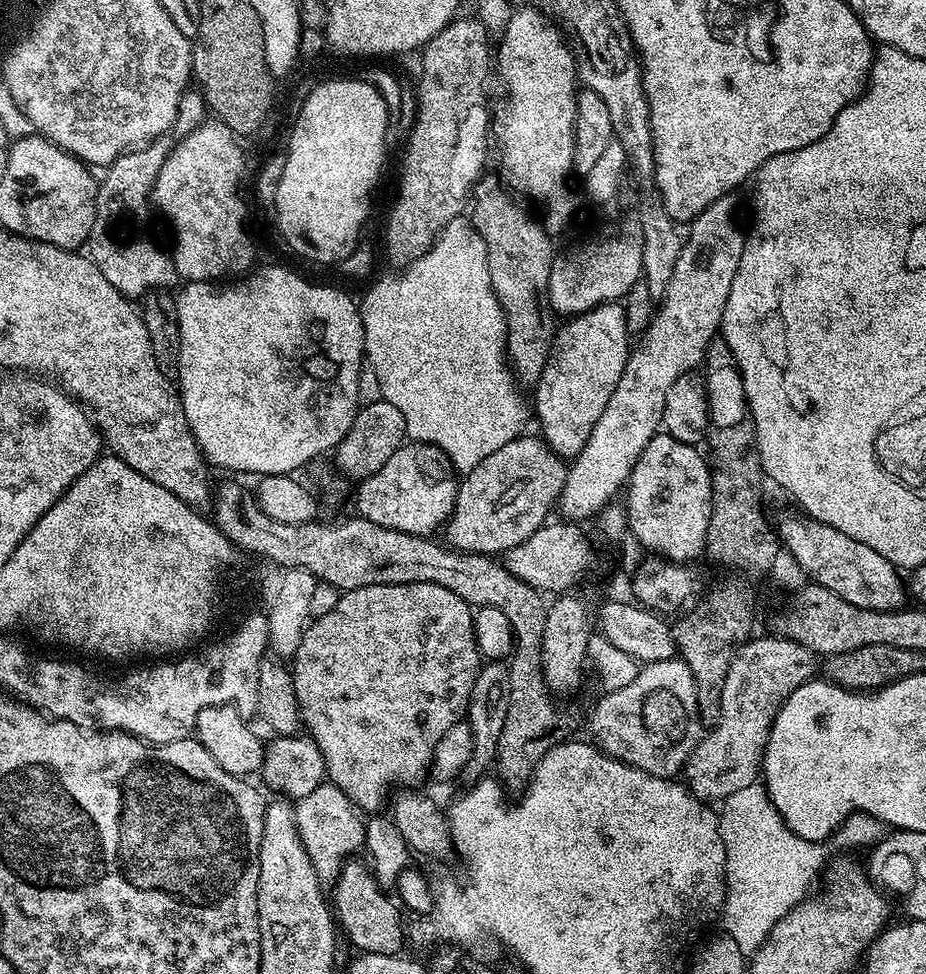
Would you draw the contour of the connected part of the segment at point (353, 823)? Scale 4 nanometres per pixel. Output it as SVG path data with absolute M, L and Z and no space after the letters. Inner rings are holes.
M325 782L306 798L295 801L296 829L298 838L310 854L310 862L318 874L321 885L332 886L340 876L341 870L356 851L365 847L365 821L348 795L337 784Z

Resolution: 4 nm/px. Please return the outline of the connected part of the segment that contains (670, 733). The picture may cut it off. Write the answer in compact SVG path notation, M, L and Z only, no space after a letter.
M679 658L645 664L630 686L604 692L601 697L592 712L591 739L607 756L633 764L646 774L675 777L702 739L696 683Z

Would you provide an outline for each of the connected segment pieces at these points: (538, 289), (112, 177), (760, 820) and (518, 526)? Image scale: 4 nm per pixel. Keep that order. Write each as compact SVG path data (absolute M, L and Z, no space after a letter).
M495 175L487 176L475 185L470 223L486 242L490 282L504 311L508 331L510 367L521 385L534 386L540 381L558 327L557 321L552 321L554 313L548 301L553 237L537 217L535 220L522 205L511 200L509 189Z
M149 142L134 148L107 165L105 172L108 173L104 177L101 175L98 180L96 217L88 235L86 252L98 270L102 270L106 282L110 282L110 286L114 286L114 290L118 290L122 296L143 298L153 290L164 290L177 283L172 276L176 263L171 255L165 249L163 252L154 241L135 236L124 225L144 224L151 218L152 187L169 151L169 145L164 145L164 142Z
M760 782L742 786L742 790L734 790L734 794L730 794L723 800L721 808L724 809L719 809L718 812L720 833L726 850L726 866L724 867L726 895L722 909L723 931L730 938L734 938L734 942L738 942L738 950L742 950L742 954L746 958L751 957L753 952L757 952L761 948L777 922L786 918L786 914L790 914L790 910L794 910L813 895L812 887L815 886L819 876L821 879L822 873L830 863L830 858L835 857L837 853L847 853L844 852L847 848L871 849L890 835L888 825L878 818L865 812L851 812L842 822L842 826L832 834L828 843L833 845L798 838L798 834L794 834L794 830L790 830L790 826L786 826L782 813L776 809L774 802L770 802L770 794Z
M528 435L506 442L502 450L494 450L474 470L463 473L456 489L456 505L446 525L447 543L455 551L499 557L543 528L548 511L557 507L569 465L539 435Z

